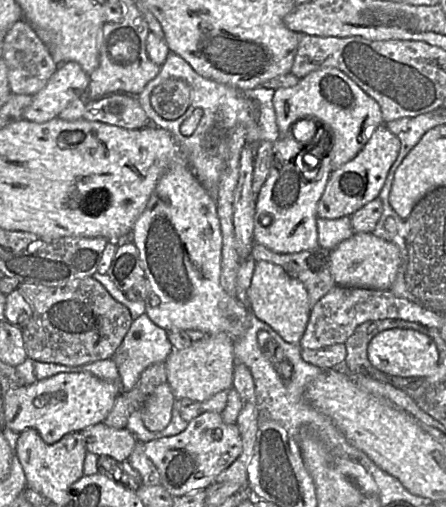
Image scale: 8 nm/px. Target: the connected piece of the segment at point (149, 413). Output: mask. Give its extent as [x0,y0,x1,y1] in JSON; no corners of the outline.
[141,382,175,432]

